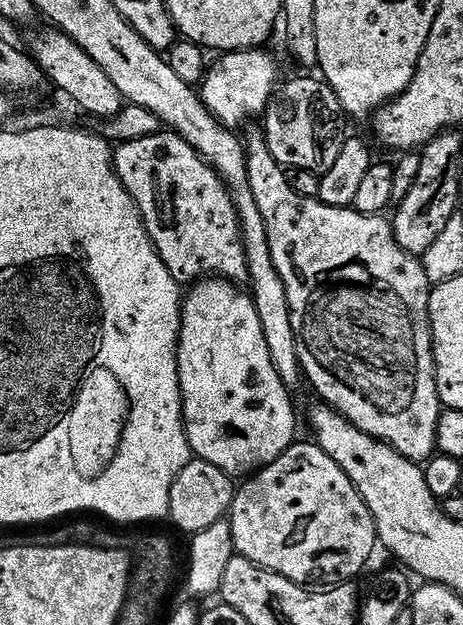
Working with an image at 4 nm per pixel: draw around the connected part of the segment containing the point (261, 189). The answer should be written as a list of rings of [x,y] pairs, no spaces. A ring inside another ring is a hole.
[[[252,124],[247,127],[248,131],[243,131],[242,141],[244,144],[244,155],[246,156],[246,176],[250,180],[250,192],[254,192],[254,201],[258,204],[258,212],[262,212],[262,220],[266,224],[266,240],[270,244],[270,260],[274,260],[274,268],[278,270],[278,276],[282,280],[282,284],[286,288],[286,300],[290,304],[290,324],[294,328],[294,336],[296,337],[298,352],[300,353],[300,368],[306,382],[316,389],[315,397],[319,401],[324,402],[328,406],[332,406],[346,420],[350,420],[350,424],[354,424],[358,428],[362,428],[362,432],[366,432],[370,436],[374,436],[378,440],[388,442],[402,456],[406,456],[412,462],[423,463],[425,460],[432,457],[436,450],[436,425],[438,424],[438,416],[442,409],[440,397],[436,391],[436,365],[432,362],[432,329],[430,328],[430,320],[428,319],[428,291],[430,283],[426,272],[424,271],[424,263],[415,254],[407,254],[402,248],[398,248],[398,240],[394,240],[394,232],[392,231],[392,223],[383,213],[379,214],[363,214],[358,212],[352,206],[327,206],[325,202],[319,198],[307,198],[298,192],[294,192],[289,175],[286,173],[285,167],[278,164],[278,160],[274,160],[274,156],[270,156],[270,148],[266,144],[266,136],[264,135],[263,125]]]

